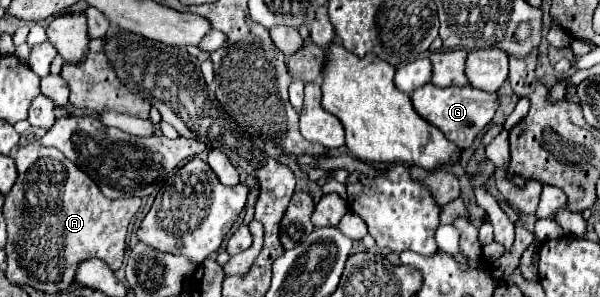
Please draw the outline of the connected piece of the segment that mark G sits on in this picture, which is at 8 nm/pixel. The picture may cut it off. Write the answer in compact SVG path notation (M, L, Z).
M424 84L424 86L416 88L410 94L410 98L412 98L414 110L420 114L420 118L424 118L432 126L440 128L440 132L444 132L444 136L450 142L454 142L460 150L466 150L472 146L476 136L486 128L486 124L494 118L496 110L500 106L498 92L484 92L484 90L478 90L472 86L438 88L434 84Z

